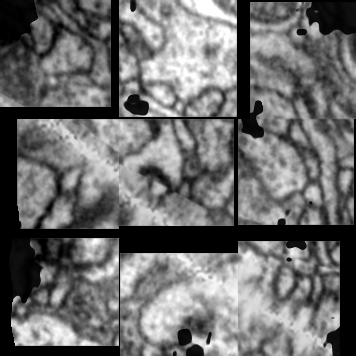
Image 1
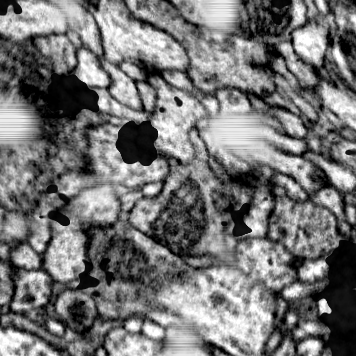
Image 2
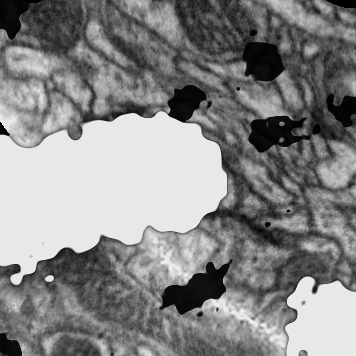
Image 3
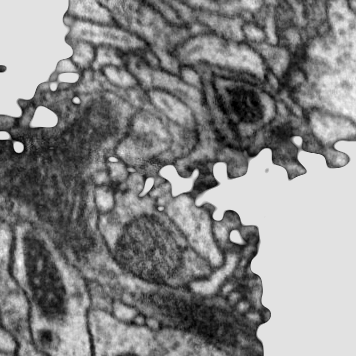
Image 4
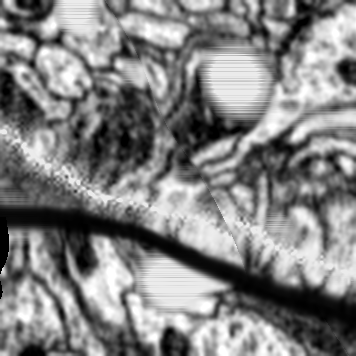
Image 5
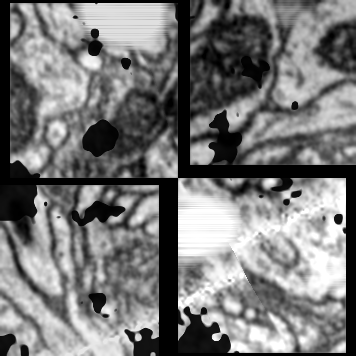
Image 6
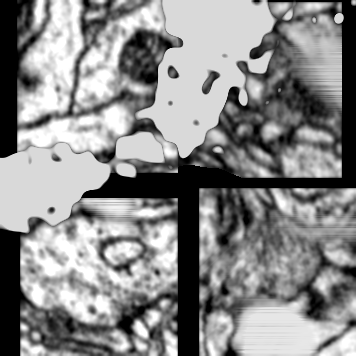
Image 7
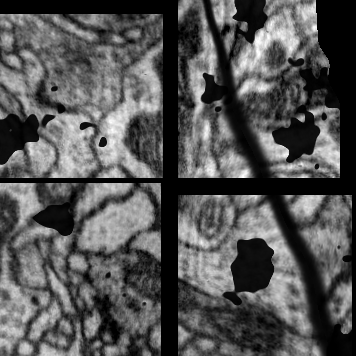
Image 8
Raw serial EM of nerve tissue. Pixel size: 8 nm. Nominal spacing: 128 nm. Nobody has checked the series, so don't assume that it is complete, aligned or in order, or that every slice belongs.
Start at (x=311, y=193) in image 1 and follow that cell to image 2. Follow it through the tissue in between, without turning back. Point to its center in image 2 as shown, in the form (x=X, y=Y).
(x=343, y=179)

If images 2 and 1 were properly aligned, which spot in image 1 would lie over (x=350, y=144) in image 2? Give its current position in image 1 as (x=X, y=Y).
(x=328, y=126)

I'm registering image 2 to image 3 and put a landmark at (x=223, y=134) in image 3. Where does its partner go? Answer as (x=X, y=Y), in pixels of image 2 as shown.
(x=239, y=99)

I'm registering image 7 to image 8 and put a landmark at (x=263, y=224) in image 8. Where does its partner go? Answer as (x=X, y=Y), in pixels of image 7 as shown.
(x=64, y=229)

